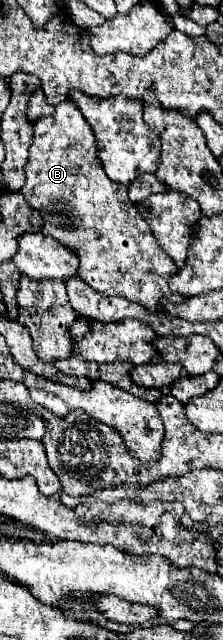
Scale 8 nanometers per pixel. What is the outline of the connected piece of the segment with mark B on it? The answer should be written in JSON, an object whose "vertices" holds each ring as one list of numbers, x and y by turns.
{"vertices":[[65,100,63,104,55,106,55,112,47,118,41,118,33,124,33,144,29,148,29,162,25,166,25,186,21,188,21,194,25,196,27,204,43,216,43,234,53,236,63,246,71,248,75,256,79,258,79,270,77,276,89,284,93,290,107,294,107,296,123,296,131,302,137,302,145,306,149,312,163,312,163,302,181,304,187,300,185,296,179,296,177,292,169,290,171,274,177,272,177,266,171,262,171,258,159,248,155,242,147,222,137,212,135,204,127,198,127,186,115,184,107,178,103,172,103,166,99,162,99,146,95,146,95,134,91,132,91,126,83,118,77,106,73,102]]}

